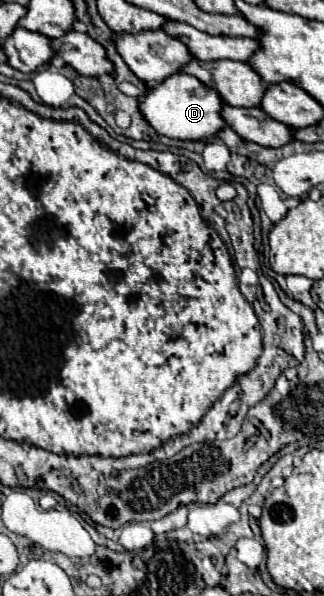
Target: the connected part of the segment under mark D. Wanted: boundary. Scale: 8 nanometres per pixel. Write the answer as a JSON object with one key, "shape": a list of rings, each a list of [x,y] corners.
{"shape":[[[179,72],[157,86],[149,86],[149,92],[141,98],[141,112],[147,122],[157,130],[157,134],[177,138],[177,140],[203,140],[213,138],[225,128],[225,118],[221,118],[225,102],[217,98],[215,90],[201,86],[201,82],[185,72]]]}

